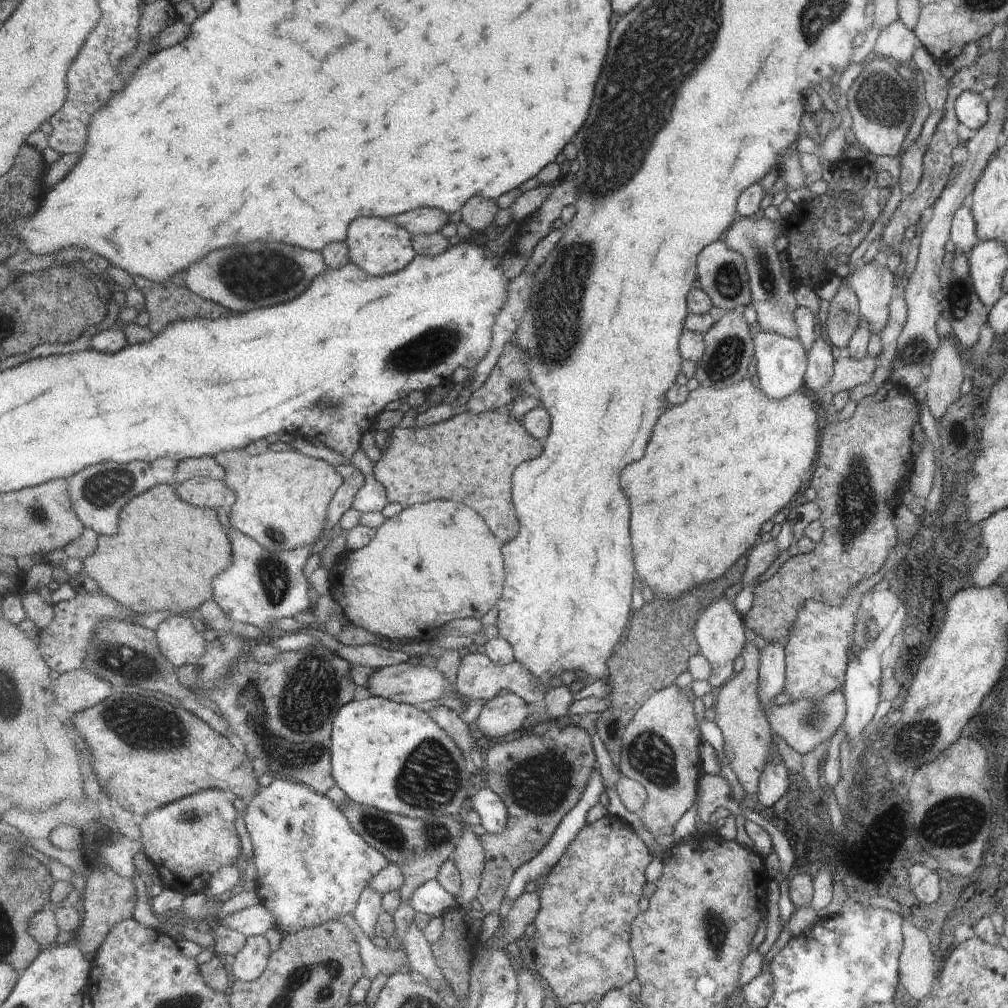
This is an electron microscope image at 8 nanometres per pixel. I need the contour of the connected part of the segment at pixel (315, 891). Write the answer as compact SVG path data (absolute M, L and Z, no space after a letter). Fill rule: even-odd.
M277 776L273 781L273 784L270 784L267 787L263 787L260 790L260 793L252 798L249 805L249 810L247 810L247 818L245 818L245 826L247 828L249 837L254 848L254 862L258 870L257 875L257 888L256 893L261 903L268 905L269 910L277 916L277 922L279 922L278 929L281 926L285 927L287 930L288 927L293 927L293 930L309 929L311 927L320 927L324 924L327 924L331 921L336 921L337 917L352 916L355 917L355 912L357 912L357 904L360 903L361 895L363 891L369 886L369 882L381 872L385 867L389 866L390 860L382 853L380 850L377 850L371 844L364 839L363 836L355 828L349 818L345 816L344 812L341 812L341 809L335 802L327 798L327 796L314 791L309 785L303 784L299 781L291 782L291 779L282 776Z

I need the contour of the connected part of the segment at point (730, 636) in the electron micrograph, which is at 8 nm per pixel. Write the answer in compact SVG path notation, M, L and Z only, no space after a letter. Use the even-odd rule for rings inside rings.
M723 596L717 602L707 606L697 617L696 624L697 644L699 645L699 654L707 660L710 666L710 677L707 682L711 687L719 688L723 686L723 682L731 676L731 662L733 658L739 654L739 650L743 651L743 624L741 624L741 616L739 612L733 608L733 603L726 600Z

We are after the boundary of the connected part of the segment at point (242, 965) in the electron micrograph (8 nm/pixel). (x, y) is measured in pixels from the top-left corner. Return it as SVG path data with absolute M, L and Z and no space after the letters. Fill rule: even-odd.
M264 935L248 937L245 948L239 952L235 964L230 968L231 974L241 982L257 980L265 972L272 954L269 940Z

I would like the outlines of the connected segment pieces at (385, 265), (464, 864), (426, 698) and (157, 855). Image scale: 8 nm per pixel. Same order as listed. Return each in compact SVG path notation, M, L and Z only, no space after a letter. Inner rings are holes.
M359 217L348 228L346 243L353 263L371 276L384 277L401 272L416 258L412 238L413 234L396 221L383 217Z
M464 831L451 859L455 860L463 882L457 902L460 908L469 910L471 902L478 898L485 874L486 854L479 836L474 832Z
M403 663L375 669L369 678L369 686L366 688L371 697L383 697L393 702L419 705L422 702L431 702L431 700L447 697L447 692L453 689L453 684L449 682L447 676L443 676L439 672L438 668Z
M204 790L199 794L169 804L153 814L145 817L140 823L142 850L155 866L160 879L169 883L177 890L183 890L185 894L202 893L211 874L224 866L237 866L241 854L241 840L235 828L238 812L233 806L232 796L221 790Z

